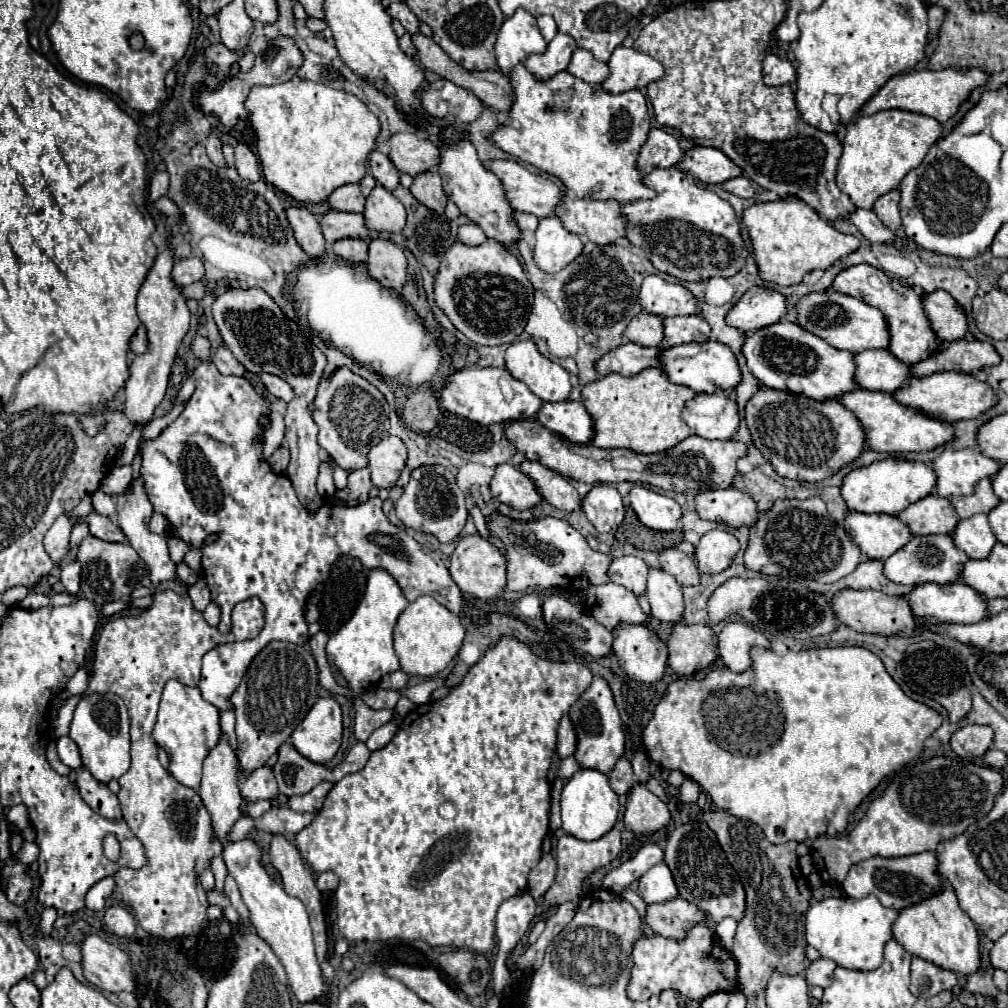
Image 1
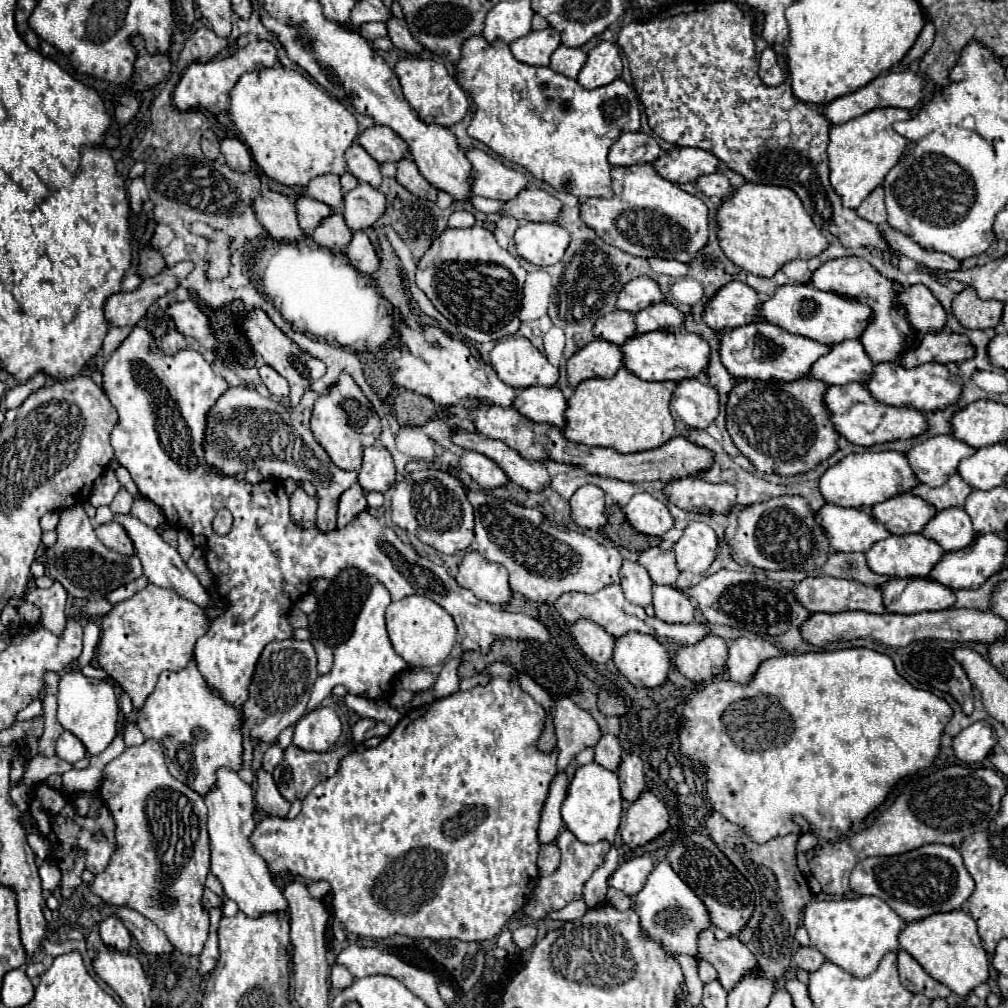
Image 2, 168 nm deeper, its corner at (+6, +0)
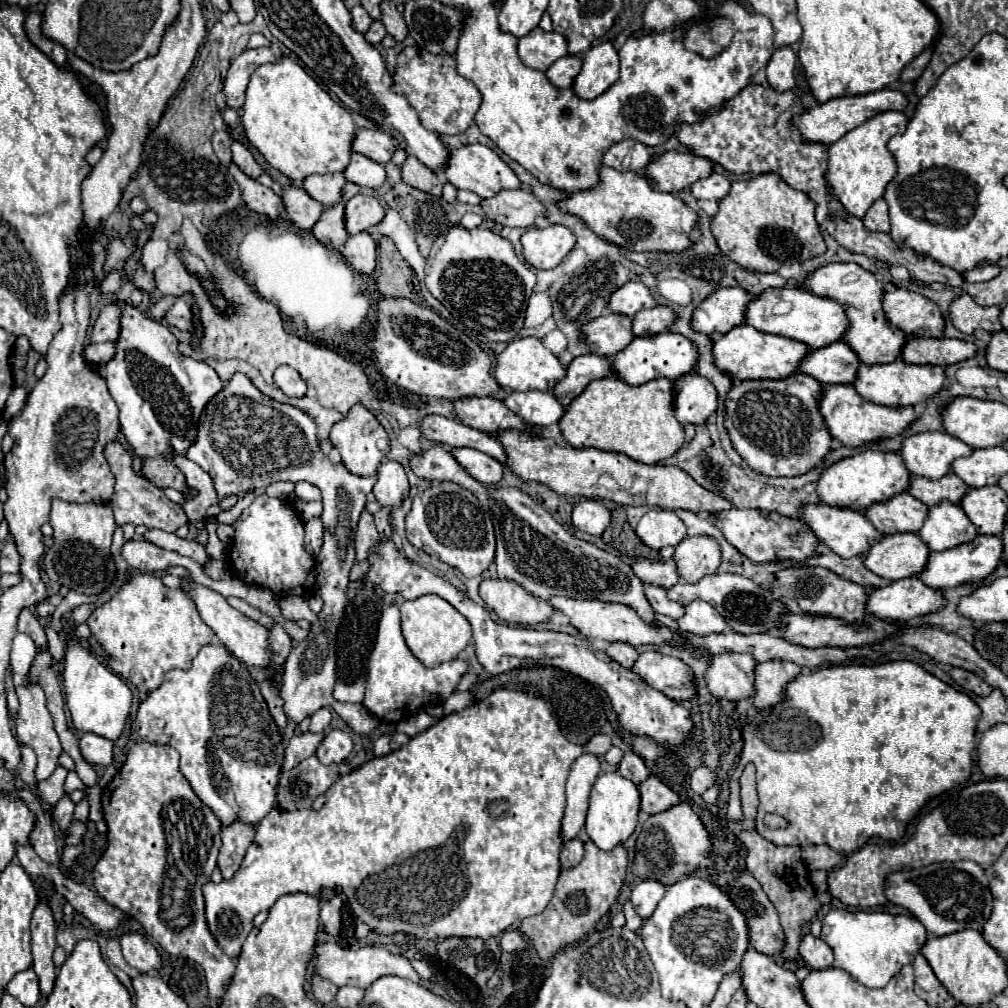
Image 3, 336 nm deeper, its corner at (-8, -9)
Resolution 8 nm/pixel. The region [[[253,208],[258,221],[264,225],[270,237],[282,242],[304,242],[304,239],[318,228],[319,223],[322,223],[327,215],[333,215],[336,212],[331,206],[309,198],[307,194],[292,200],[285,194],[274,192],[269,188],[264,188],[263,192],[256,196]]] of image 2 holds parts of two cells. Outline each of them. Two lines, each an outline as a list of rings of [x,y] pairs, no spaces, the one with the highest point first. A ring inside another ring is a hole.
[[[264,188],[254,200],[253,208],[258,221],[270,237],[282,242],[304,242],[307,237],[298,223],[295,200],[285,194]]]
[[[307,194],[295,200],[295,210],[297,210],[300,228],[306,236],[316,230],[319,223],[327,218],[327,215],[333,215],[336,212],[331,206],[313,200]]]

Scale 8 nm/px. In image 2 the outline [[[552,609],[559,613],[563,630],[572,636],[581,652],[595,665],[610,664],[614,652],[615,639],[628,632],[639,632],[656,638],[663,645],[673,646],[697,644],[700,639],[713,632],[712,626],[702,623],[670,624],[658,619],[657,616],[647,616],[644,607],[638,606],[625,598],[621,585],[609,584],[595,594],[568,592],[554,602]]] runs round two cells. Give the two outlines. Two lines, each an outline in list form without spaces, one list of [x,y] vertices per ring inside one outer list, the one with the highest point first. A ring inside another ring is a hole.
[[[619,584],[604,586],[595,594],[568,592],[554,602],[552,609],[559,613],[559,617],[564,623],[575,622],[575,620],[582,618],[592,620],[592,622],[602,626],[606,633],[615,639],[624,636],[628,632],[639,632],[656,638],[663,645],[670,646],[670,642],[674,642],[673,646],[676,647],[677,645],[697,644],[700,639],[713,632],[712,626],[706,627],[702,623],[670,624],[658,619],[657,616],[647,616],[644,607],[638,606],[625,598],[622,587]]]
[[[588,619],[562,624],[563,630],[572,636],[581,652],[595,665],[610,664],[614,652],[615,638],[607,634],[602,626]]]

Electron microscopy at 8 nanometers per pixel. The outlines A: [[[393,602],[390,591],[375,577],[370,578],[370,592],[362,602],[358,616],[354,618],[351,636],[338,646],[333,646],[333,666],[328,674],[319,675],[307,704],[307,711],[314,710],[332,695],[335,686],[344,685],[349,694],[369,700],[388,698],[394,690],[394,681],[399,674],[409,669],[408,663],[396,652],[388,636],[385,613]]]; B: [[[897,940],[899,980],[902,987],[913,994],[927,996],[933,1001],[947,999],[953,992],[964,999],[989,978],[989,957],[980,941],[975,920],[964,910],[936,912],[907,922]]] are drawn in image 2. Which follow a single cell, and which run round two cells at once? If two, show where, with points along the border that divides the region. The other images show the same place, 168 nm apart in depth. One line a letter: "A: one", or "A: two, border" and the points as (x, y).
A: one
B: two, border (899, 949), (907, 951), (951, 992)

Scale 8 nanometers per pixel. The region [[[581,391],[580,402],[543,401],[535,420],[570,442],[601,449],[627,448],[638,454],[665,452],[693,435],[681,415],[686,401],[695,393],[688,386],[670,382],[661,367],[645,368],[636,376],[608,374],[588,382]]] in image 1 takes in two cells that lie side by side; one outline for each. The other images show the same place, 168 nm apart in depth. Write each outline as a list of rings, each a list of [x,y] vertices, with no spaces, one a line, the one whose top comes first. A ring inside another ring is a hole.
[[[661,367],[645,368],[636,376],[608,374],[588,382],[581,391],[581,400],[592,417],[594,434],[590,444],[595,448],[627,448],[638,454],[655,454],[693,435],[681,415],[686,401],[695,393],[688,386],[670,382]]]
[[[562,400],[562,402],[543,401],[535,420],[548,430],[560,434],[570,442],[590,444],[594,434],[592,417],[582,401]]]

